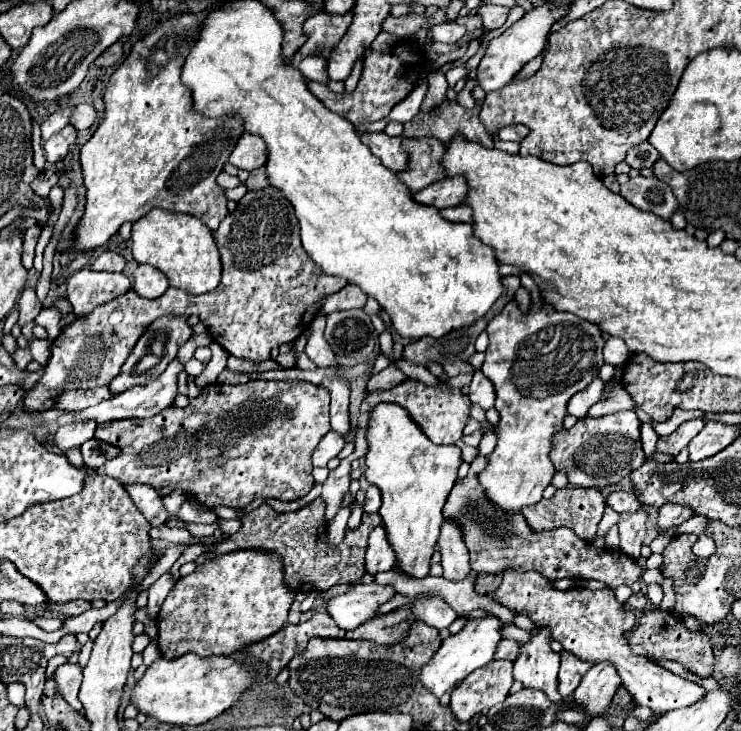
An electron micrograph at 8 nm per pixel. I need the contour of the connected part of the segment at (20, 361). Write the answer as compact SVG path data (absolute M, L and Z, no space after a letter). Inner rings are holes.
M26 347L26 349L16 349L16 353L12 355L12 359L14 359L14 363L16 363L16 367L20 369L20 371L26 371L26 367L28 367L28 363L32 361L32 353L30 353L30 347Z

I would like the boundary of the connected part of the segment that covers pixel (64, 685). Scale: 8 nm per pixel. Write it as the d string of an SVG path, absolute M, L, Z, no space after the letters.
M65 663L56 669L54 675L60 695L76 711L80 711L82 705L78 701L78 689L80 689L80 683L82 683L82 667L78 663Z

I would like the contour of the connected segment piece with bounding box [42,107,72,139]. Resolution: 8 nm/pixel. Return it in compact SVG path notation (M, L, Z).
M64 107L64 109L58 109L56 113L52 113L52 115L42 123L42 139L50 139L56 131L60 131L64 125L68 125L70 113L72 113L72 107Z

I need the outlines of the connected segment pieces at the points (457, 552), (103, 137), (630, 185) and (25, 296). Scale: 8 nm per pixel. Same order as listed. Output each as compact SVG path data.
M444 521L438 547L442 553L444 579L462 581L472 573L470 563L468 563L468 557L470 557L468 549L464 545L464 539L460 537L460 527L454 521Z
M208 5L198 13L180 13L164 19L134 43L130 55L110 77L104 91L104 117L92 135L92 139L80 151L80 163L86 185L86 211L76 231L76 253L102 247L126 221L138 221L150 209L160 207L176 213L190 213L198 217L208 229L216 229L228 215L224 189L216 183L216 177L224 169L232 149L244 133L244 121L236 115L222 119L206 119L194 109L192 91L182 83L180 73L184 59L192 45L200 37L200 25L214 7Z
M634 177L620 185L620 195L642 211L652 211L664 219L670 219L678 207L672 189L656 177Z
M30 287L22 289L22 293L18 297L18 307L20 307L20 319L18 319L20 325L34 321L36 315L42 311L42 303L38 301L34 289L30 289Z

